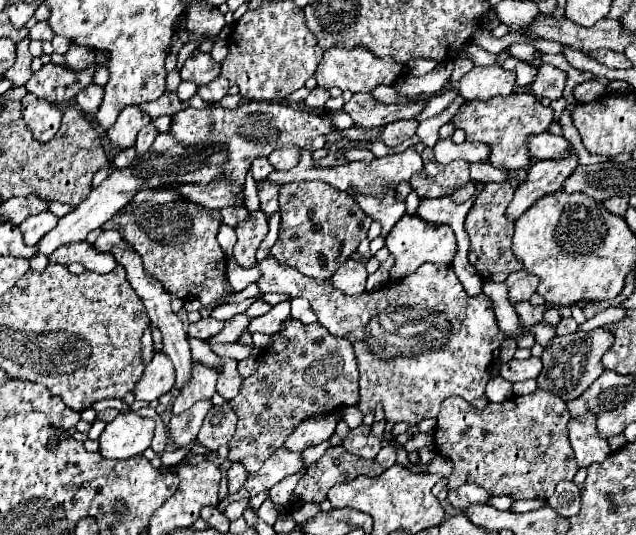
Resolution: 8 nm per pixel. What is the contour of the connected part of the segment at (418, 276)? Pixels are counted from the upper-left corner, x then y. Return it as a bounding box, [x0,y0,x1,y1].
[257,255,505,425]

